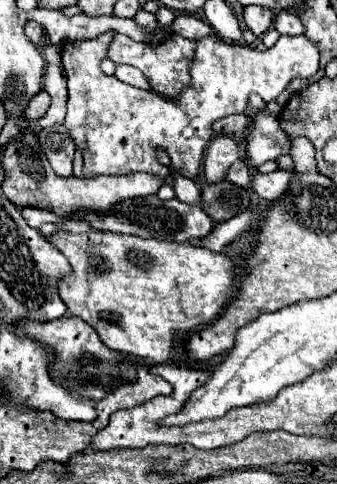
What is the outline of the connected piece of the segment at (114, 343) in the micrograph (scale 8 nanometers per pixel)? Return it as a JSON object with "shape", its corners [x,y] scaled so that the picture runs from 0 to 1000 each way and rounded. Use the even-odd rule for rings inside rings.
{"shape":[[[252,479],[252,483],[151,483],[151,500],[193,525],[217,550],[217,566],[175,583],[175,607],[205,636],[211,653],[246,657],[282,678],[300,707],[347,727],[424,740],[430,748],[501,748],[513,702],[537,690],[567,690],[602,674],[632,669],[662,645],[668,628],[697,612],[709,566],[691,537],[662,521],[620,521],[602,508],[519,504],[490,496],[430,496],[412,488],[329,483],[329,479]]]}

